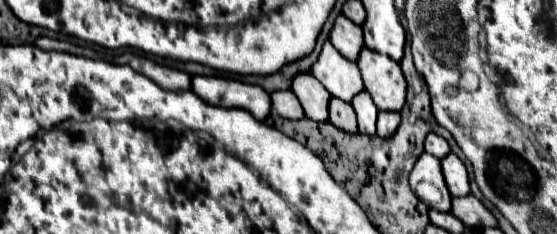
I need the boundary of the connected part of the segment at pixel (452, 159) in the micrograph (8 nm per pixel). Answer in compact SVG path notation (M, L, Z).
M449 153L445 159L441 159L441 167L451 195L453 197L469 195L469 177L463 161L455 153Z

